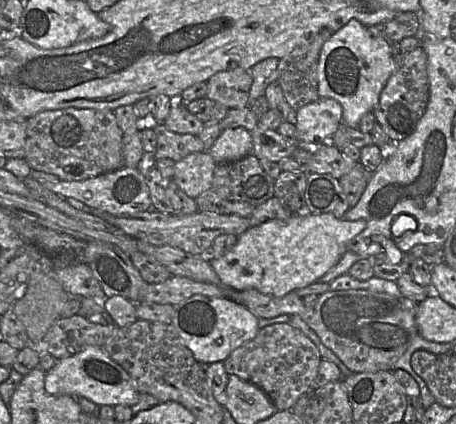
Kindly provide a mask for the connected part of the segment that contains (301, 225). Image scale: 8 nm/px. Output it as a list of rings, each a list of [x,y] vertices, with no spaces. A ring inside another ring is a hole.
[[[332,213],[299,214],[250,227],[223,256],[209,260],[224,286],[236,291],[256,289],[282,297],[324,276],[348,250],[350,241],[366,227],[365,220],[348,221]]]

